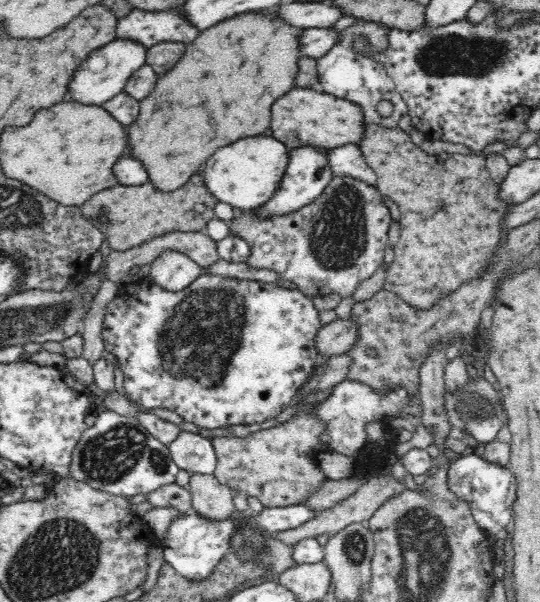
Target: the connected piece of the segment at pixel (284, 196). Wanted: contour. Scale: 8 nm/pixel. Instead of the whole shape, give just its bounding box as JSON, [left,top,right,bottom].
[252,146,333,221]

